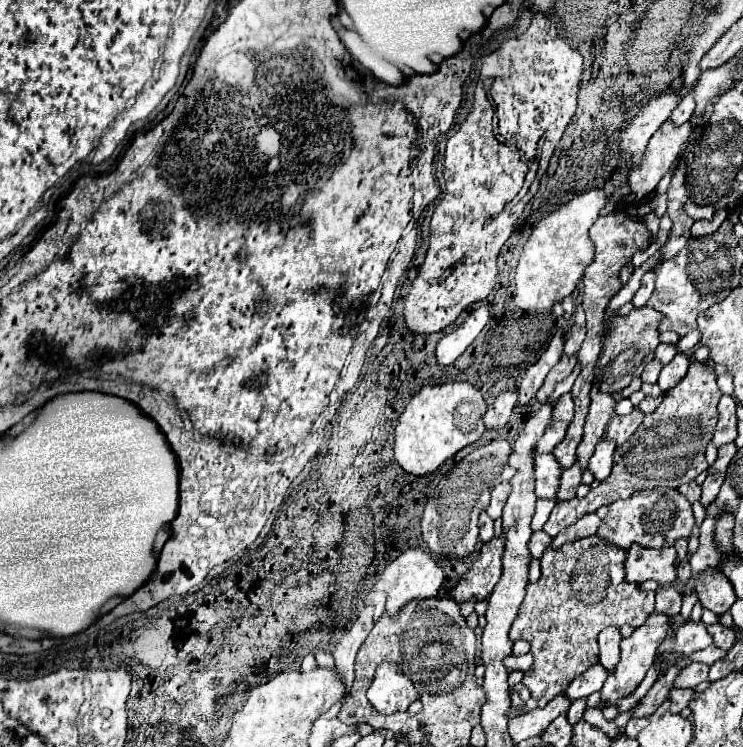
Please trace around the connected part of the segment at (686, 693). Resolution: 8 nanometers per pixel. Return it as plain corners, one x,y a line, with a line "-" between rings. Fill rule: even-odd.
672,688
670,690
670,712
674,712
674,714
678,714
680,710
684,710
686,706
688,706
688,702
694,698
694,688
686,688
686,690
682,690
682,688

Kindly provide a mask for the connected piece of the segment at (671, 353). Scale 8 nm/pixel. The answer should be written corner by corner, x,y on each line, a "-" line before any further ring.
660,344
660,346
656,348
656,358
658,358
662,364
668,364
674,356
676,356
676,346
674,346
674,344

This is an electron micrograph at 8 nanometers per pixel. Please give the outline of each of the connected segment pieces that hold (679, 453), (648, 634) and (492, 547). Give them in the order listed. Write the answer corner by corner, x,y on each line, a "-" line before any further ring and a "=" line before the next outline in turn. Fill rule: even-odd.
692,362
682,382
672,390
664,392
664,400
660,402
660,406
652,414
644,416
644,422
638,426
628,442
616,448
612,474
588,492
590,498
580,498
580,504
576,508
572,504
574,500
558,502
552,516
544,524
544,532
554,538
558,532
562,532
558,530
558,526
566,528
568,524
576,522
584,512
594,512
600,506
610,504
618,498
628,498
632,492
668,488
670,484
672,488
678,488
694,480
702,470
708,468
704,452
718,420
716,406
720,402
720,396
722,392
716,384
716,374
706,372
700,362
=
650,614
646,618
646,624
636,628
630,638
622,640
622,644
620,644
622,656
620,656
618,668
614,668
614,672
608,674
606,684
602,686
602,692
600,692
604,706
618,706
618,702
622,698
628,698
640,686
640,682
644,680
648,668
652,666
652,662
656,658
656,648
664,640
666,632
668,632
668,616
664,616
664,614
=
504,534
494,536
488,544
482,546
478,560
470,566
464,578
450,590
450,596
460,604
470,598
486,598
492,588
500,580
502,572
502,550
504,550

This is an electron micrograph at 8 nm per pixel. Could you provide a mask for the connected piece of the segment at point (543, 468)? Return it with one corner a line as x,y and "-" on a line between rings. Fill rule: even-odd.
548,452
546,456
536,456
534,476
536,476
536,496
554,500
554,496
558,494
562,468
558,468
558,460
554,460
552,452

